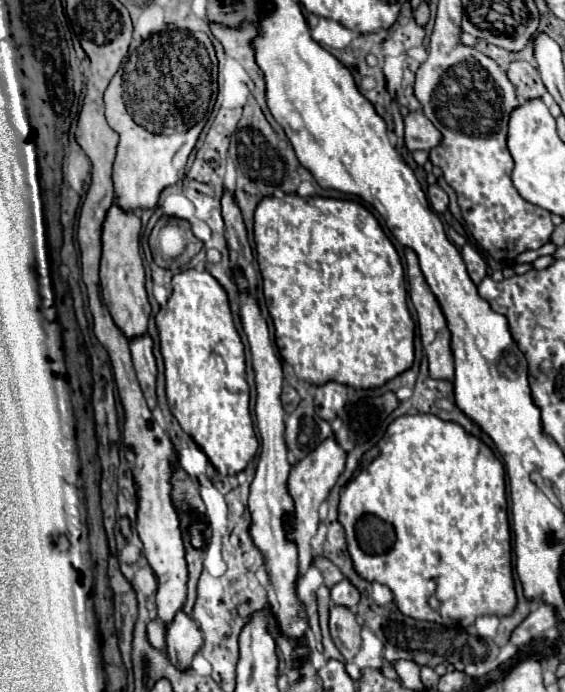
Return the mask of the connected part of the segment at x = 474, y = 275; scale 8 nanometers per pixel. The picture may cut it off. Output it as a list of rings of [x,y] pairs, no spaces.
[[[468,243],[461,247],[461,255],[463,255],[463,261],[467,265],[467,271],[469,271],[471,281],[473,283],[479,283],[487,275],[486,260],[474,246]]]

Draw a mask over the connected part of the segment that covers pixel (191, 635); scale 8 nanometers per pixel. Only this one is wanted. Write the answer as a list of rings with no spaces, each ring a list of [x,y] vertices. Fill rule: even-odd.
[[[179,611],[165,631],[167,657],[177,669],[187,669],[193,655],[201,649],[203,637],[197,623],[183,611]]]

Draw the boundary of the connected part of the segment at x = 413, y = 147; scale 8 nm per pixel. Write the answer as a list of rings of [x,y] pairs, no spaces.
[[[409,113],[405,119],[405,147],[409,151],[431,151],[439,145],[441,133],[435,129],[435,125],[423,115],[423,113]]]

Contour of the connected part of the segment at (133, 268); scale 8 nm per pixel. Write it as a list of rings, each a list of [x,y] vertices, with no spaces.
[[[113,201],[103,221],[103,255],[101,255],[101,287],[105,305],[117,327],[125,333],[125,337],[143,335],[147,331],[147,319],[151,313],[151,305],[145,293],[145,271],[139,253],[139,233],[141,219],[135,211],[125,211]]]

